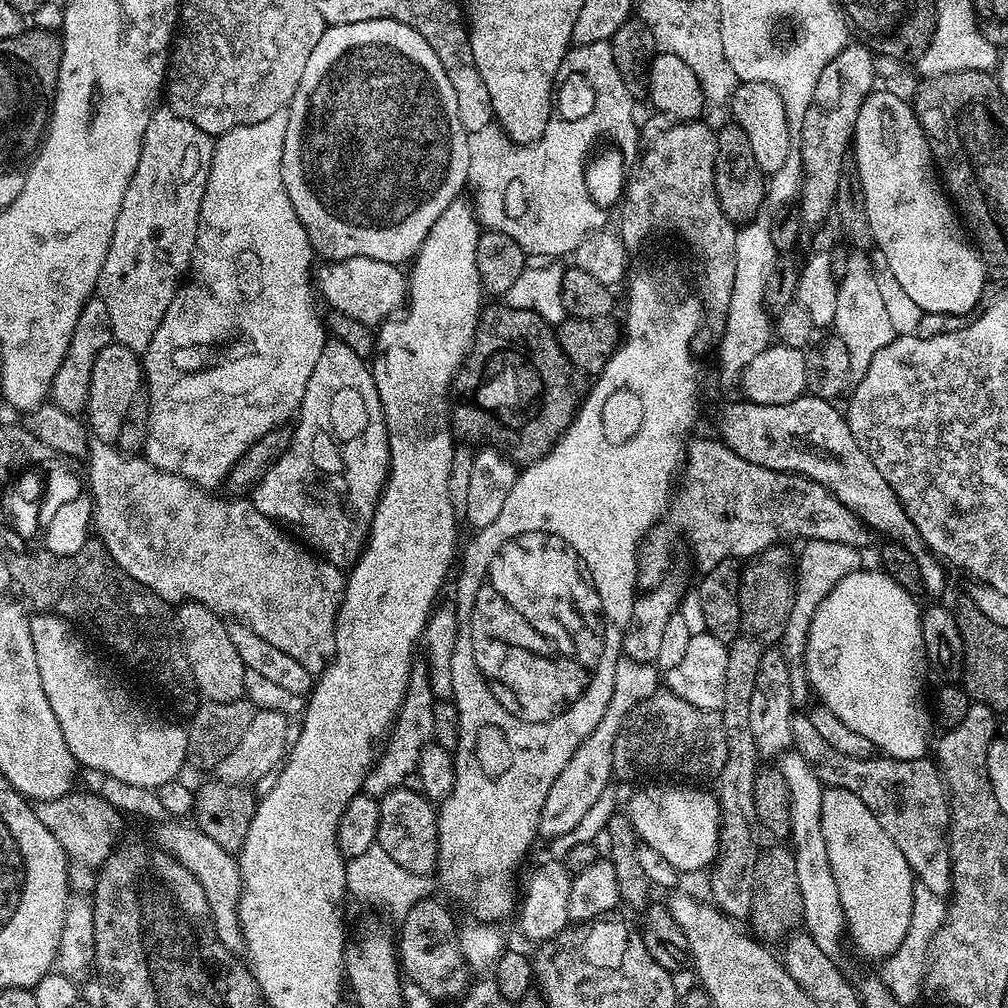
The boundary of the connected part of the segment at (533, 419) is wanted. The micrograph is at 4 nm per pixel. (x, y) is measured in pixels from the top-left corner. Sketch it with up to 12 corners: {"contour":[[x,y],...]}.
{"contour":[[485,307],[455,435],[541,460],[586,395],[556,328]]}

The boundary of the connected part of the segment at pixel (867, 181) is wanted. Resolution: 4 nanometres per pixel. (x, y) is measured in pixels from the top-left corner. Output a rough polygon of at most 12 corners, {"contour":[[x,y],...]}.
{"contour":[[873,90],[854,155],[872,239],[922,312],[968,316],[984,259],[915,107]]}

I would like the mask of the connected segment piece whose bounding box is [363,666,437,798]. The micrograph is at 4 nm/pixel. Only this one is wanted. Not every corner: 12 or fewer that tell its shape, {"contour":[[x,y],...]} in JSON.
{"contour":[[413,667],[396,723],[363,791],[377,798],[413,779],[433,743],[437,699]]}

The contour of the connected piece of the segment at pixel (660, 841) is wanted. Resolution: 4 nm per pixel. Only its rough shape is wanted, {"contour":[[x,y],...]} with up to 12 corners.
{"contour":[[652,782],[626,811],[643,843],[682,874],[720,855],[707,787]]}

